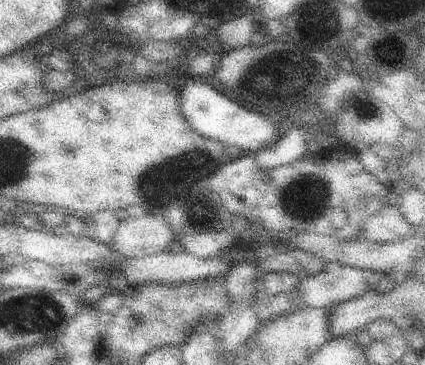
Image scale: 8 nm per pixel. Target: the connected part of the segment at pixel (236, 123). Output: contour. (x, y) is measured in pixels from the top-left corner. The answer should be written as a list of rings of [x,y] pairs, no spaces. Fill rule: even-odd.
[[[189,80],[186,86],[177,90],[181,94],[181,114],[199,136],[221,142],[227,148],[241,146],[243,150],[251,150],[251,152],[259,152],[279,140],[277,124],[271,122],[271,118],[267,118],[261,112],[243,108],[235,100],[227,98],[211,81]]]

